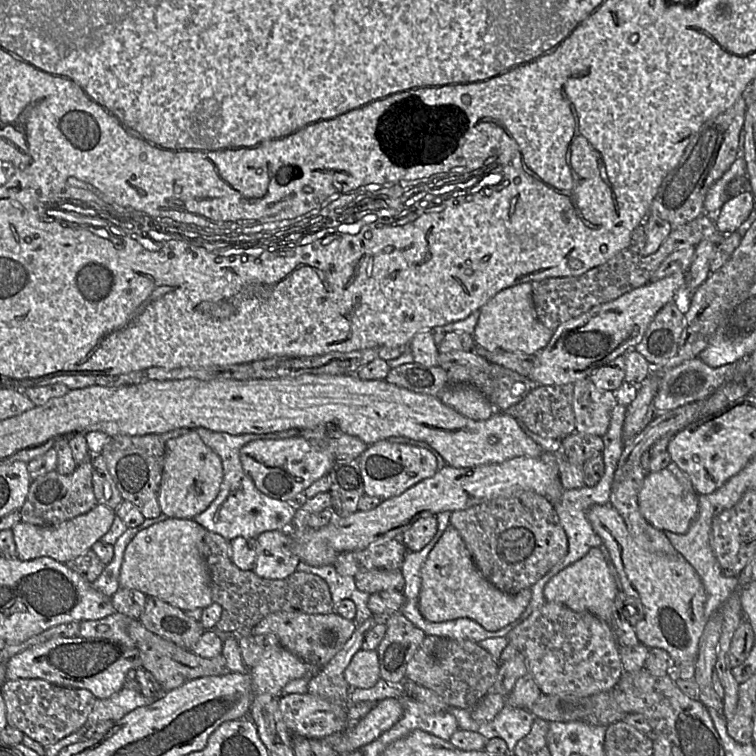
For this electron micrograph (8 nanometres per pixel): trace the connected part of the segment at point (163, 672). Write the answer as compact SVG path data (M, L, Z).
M139 620L131 621L127 634L139 650L140 667L150 672L165 691L170 691L199 677L221 676L231 672L221 654L212 658L203 658L193 650L179 647L170 640L148 631Z

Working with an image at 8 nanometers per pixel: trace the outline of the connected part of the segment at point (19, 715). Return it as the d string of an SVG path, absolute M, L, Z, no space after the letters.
M38 678L6 680L1 692L7 725L19 729L43 746L53 745L82 728L97 701L88 690L62 687Z

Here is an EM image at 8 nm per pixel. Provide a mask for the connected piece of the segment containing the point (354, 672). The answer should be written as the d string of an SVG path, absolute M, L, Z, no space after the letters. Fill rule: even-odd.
M359 650L344 671L344 678L352 688L371 688L380 679L376 650Z

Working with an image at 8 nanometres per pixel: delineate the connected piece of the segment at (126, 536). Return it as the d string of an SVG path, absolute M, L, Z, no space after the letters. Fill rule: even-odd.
M164 514L156 518L145 519L145 521L134 528L128 528L115 542L114 555L112 560L105 566L103 572L98 578L92 582L93 588L100 591L106 596L112 596L119 588L119 575L121 564L124 556L124 551L133 539L133 537L141 530L156 524L160 521L166 520L168 517Z

